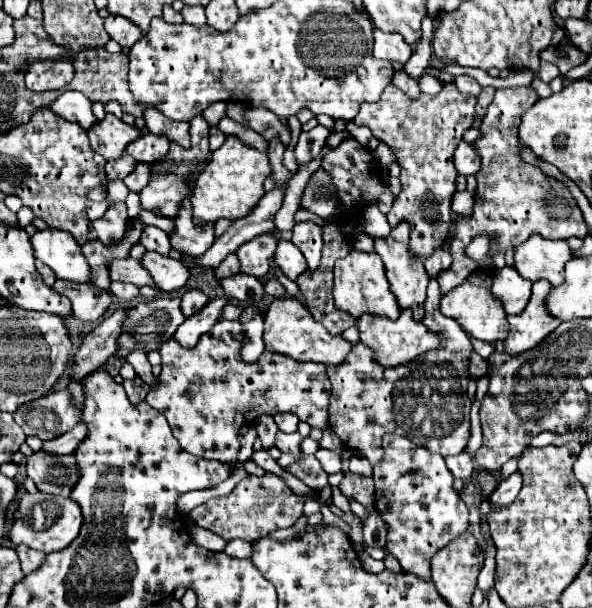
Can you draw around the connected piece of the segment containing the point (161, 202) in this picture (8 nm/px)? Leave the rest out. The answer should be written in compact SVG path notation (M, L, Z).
M158 176L140 190L140 204L148 212L160 212L166 218L174 218L182 198L188 196L190 190L192 184L178 176Z

